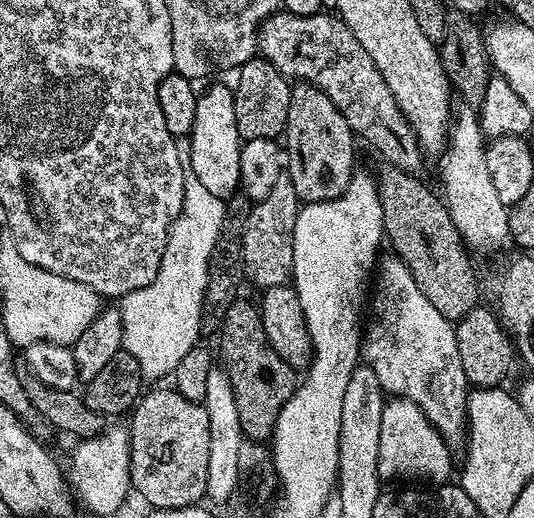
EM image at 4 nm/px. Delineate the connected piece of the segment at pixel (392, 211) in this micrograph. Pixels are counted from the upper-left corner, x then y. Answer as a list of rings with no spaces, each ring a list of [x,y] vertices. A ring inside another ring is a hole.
[[[391,165],[381,166],[378,174],[378,197],[382,201],[384,214],[384,233],[387,242],[392,242],[391,250],[399,255],[405,265],[410,269],[414,281],[418,281],[418,289],[426,293],[426,301],[442,313],[442,317],[459,321],[466,313],[470,313],[481,302],[480,283],[476,280],[476,271],[472,268],[472,259],[464,238],[458,233],[454,221],[448,212],[448,204],[439,194],[436,195],[411,171],[403,171]]]

